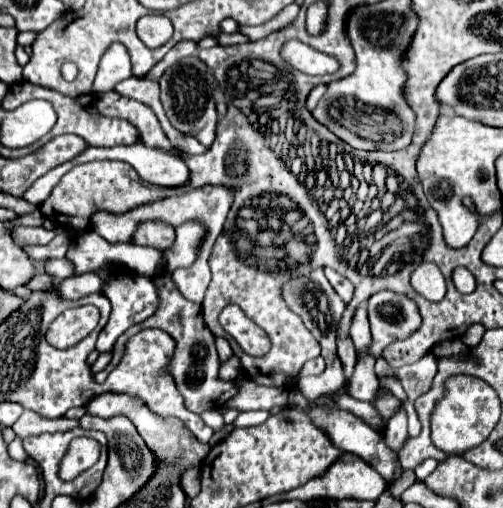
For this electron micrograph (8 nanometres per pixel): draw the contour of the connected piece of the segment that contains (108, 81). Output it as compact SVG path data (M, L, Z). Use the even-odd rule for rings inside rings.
M113 43L98 66L98 74L92 84L92 94L102 96L104 92L110 92L120 80L126 80L128 76L132 76L130 55L124 45Z

